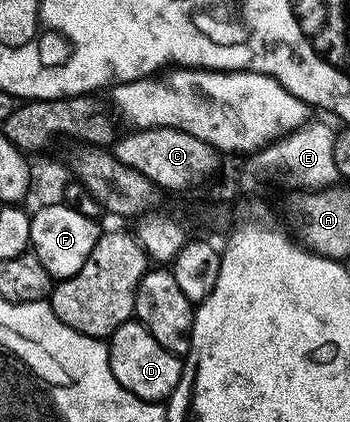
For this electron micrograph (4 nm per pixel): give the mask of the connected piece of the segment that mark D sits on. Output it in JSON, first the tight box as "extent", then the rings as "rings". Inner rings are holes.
{"extent":[108,318,183,401],"rings":[[[136,318],[124,321],[108,337],[108,343],[110,369],[112,374],[116,374],[116,382],[120,382],[124,390],[136,394],[136,398],[141,400],[169,401],[182,377],[183,361],[179,357],[164,350],[164,346],[160,346],[160,342],[156,342],[156,338],[152,338],[149,330]]]}

